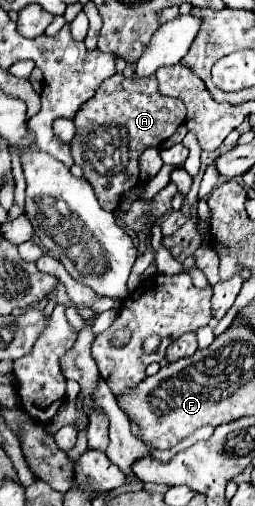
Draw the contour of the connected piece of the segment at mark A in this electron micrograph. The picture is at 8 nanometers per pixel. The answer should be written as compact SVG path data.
M109 77L101 83L97 93L75 113L73 123L77 135L71 139L71 155L83 169L91 183L99 205L105 211L117 211L123 193L139 181L139 157L151 147L161 147L181 123L185 123L187 109L181 99L157 95L153 79L139 77Z

